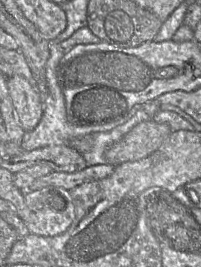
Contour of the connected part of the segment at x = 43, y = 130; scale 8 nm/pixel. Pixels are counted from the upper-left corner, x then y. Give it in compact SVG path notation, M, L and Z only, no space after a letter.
M52 41L45 67L46 95L43 98L43 115L37 126L26 132L21 143L25 151L49 145L69 144L73 139L81 139L93 133L67 120L65 99L57 78L57 68L63 54L61 43Z

